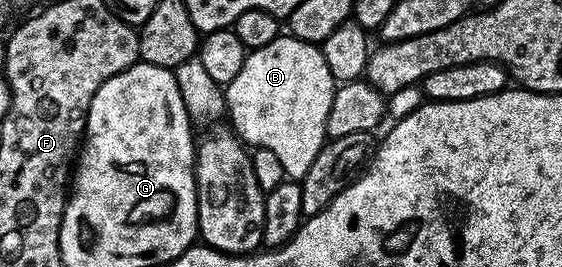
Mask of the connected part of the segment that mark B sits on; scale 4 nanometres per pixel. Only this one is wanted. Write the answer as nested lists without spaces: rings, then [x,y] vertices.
[[[283,33],[279,38],[269,41],[269,45],[248,50],[245,65],[241,65],[241,73],[237,73],[237,77],[226,84],[225,111],[228,116],[231,114],[230,126],[244,144],[252,148],[269,149],[269,153],[274,153],[281,161],[284,176],[291,181],[301,181],[305,173],[309,173],[309,165],[317,161],[317,153],[321,153],[324,143],[328,142],[327,118],[336,86],[333,73],[329,73],[329,65],[325,65],[322,50],[316,44]]]

